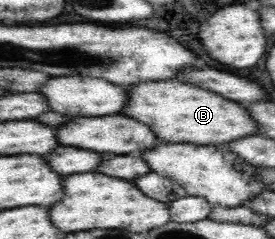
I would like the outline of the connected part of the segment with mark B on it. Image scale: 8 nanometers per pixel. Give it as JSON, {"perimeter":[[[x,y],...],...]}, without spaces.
{"perimeter":[[[176,79],[138,82],[128,86],[128,93],[130,99],[120,113],[150,126],[162,143],[223,146],[238,138],[259,135],[258,125],[246,108],[189,82]]]}

